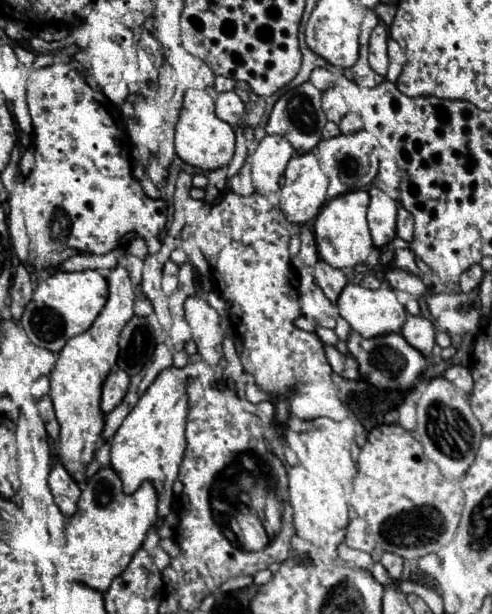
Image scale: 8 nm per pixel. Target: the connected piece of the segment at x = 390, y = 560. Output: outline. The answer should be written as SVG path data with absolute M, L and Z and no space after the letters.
M382 552L380 562L386 566L386 570L390 572L390 576L394 576L394 578L398 578L398 576L400 576L404 560L402 560L398 554L392 554L392 552Z

